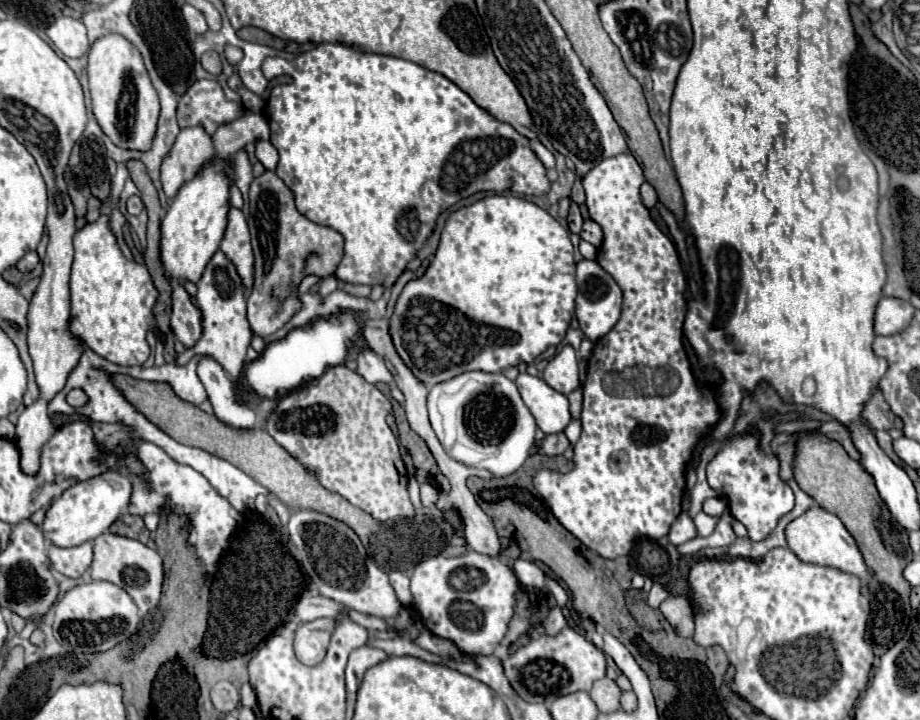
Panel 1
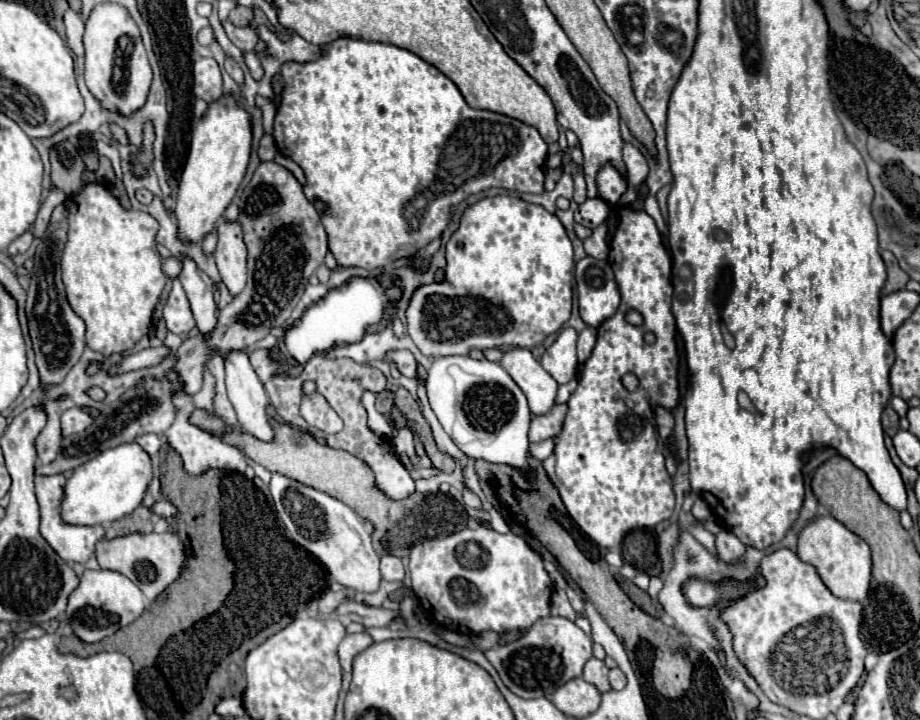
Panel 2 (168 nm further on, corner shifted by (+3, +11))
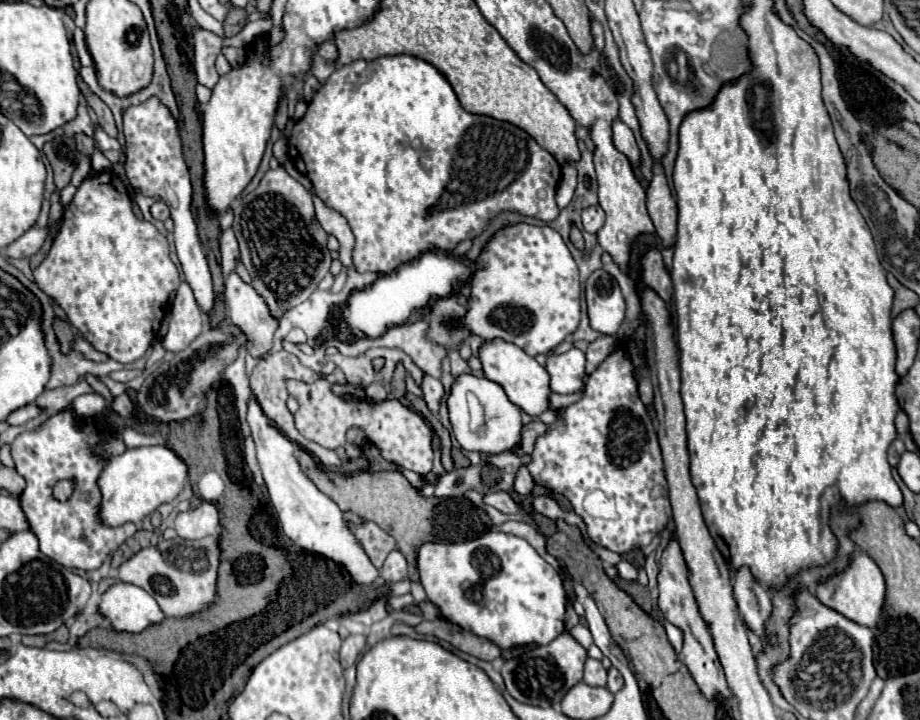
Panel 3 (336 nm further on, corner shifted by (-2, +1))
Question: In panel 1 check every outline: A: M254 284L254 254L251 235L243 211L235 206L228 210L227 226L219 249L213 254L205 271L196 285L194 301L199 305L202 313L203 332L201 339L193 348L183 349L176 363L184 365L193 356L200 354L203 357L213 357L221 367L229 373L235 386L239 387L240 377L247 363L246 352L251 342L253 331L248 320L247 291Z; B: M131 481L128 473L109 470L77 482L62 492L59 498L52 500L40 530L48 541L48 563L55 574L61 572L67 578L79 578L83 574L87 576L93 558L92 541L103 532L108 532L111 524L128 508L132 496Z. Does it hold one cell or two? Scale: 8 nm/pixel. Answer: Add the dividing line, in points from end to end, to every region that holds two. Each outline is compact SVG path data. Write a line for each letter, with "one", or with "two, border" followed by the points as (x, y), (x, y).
A: two, border (220, 248), (236, 268), (241, 282), (248, 288)
B: two, border (91, 541), (85, 541), (71, 547), (59, 547), (53, 543), (48, 543)

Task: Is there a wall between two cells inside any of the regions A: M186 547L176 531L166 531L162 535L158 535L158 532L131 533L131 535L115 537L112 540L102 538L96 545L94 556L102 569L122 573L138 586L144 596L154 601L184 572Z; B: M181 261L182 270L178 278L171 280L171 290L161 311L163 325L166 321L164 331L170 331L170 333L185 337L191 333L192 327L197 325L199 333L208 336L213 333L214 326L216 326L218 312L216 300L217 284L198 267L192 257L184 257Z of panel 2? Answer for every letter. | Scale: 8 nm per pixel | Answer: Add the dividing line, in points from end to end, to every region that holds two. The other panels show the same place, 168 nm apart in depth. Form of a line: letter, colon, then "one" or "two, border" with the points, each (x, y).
A: one
B: two, border (176, 278), (179, 280), (187, 297), (196, 324)

